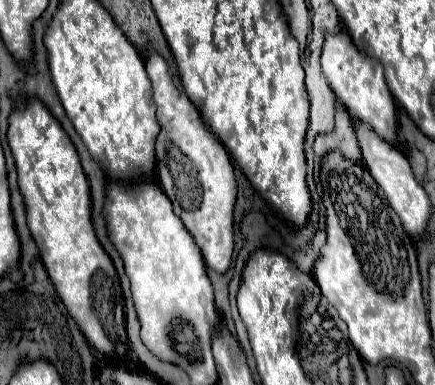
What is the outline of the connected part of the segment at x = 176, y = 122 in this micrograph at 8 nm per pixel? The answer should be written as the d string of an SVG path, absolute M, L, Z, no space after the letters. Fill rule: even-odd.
M151 51L149 57L145 59L145 69L153 85L153 99L157 105L157 119L161 125L161 133L157 137L157 173L163 191L173 203L175 213L181 217L183 225L187 231L193 235L195 243L199 245L205 265L217 273L225 273L229 269L231 257L233 257L233 207L235 207L235 195L237 195L237 185L235 185L235 175L233 175L233 165L229 159L227 149L221 145L221 141L207 129L207 125L201 121L199 111L195 105L191 105L189 97L185 93L179 93L179 89L173 83L173 77L169 75L169 67L165 59Z

